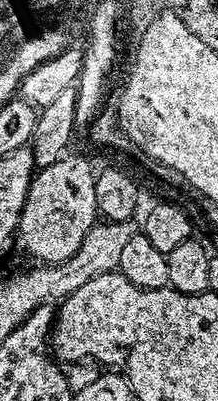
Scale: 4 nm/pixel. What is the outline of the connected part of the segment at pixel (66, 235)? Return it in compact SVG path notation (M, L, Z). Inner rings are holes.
M69 155L35 172L16 230L16 241L26 248L28 256L35 257L35 262L61 263L76 255L80 243L84 243L84 235L88 235L99 214L95 176L95 170L90 170L84 158ZM58 162L62 167L58 167Z

